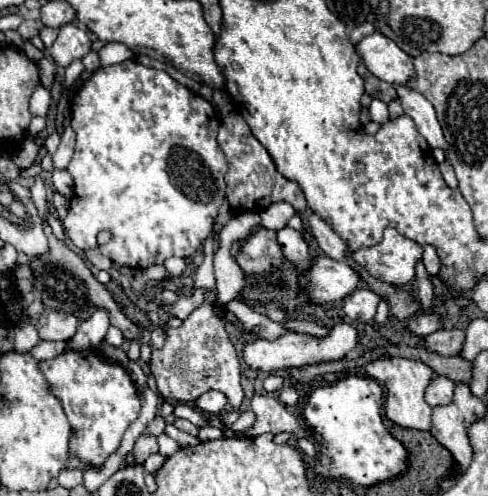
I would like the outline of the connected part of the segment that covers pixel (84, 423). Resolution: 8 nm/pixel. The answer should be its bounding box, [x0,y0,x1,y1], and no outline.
[38,351,140,465]

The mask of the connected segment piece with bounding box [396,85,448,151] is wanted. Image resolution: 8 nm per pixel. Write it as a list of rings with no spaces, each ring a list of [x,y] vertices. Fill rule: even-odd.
[[[398,85],[396,91],[398,91],[398,99],[402,101],[404,113],[408,117],[412,117],[412,121],[416,123],[416,129],[428,141],[428,145],[432,149],[448,151],[448,143],[442,135],[442,129],[440,129],[440,123],[436,119],[436,111],[434,111],[432,103],[426,101],[418,91],[412,91],[404,85]]]

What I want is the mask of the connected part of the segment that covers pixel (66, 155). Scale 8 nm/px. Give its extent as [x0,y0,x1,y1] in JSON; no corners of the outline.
[54,127,76,169]

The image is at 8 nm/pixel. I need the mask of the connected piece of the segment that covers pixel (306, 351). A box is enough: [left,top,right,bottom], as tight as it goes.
[242,323,358,373]

